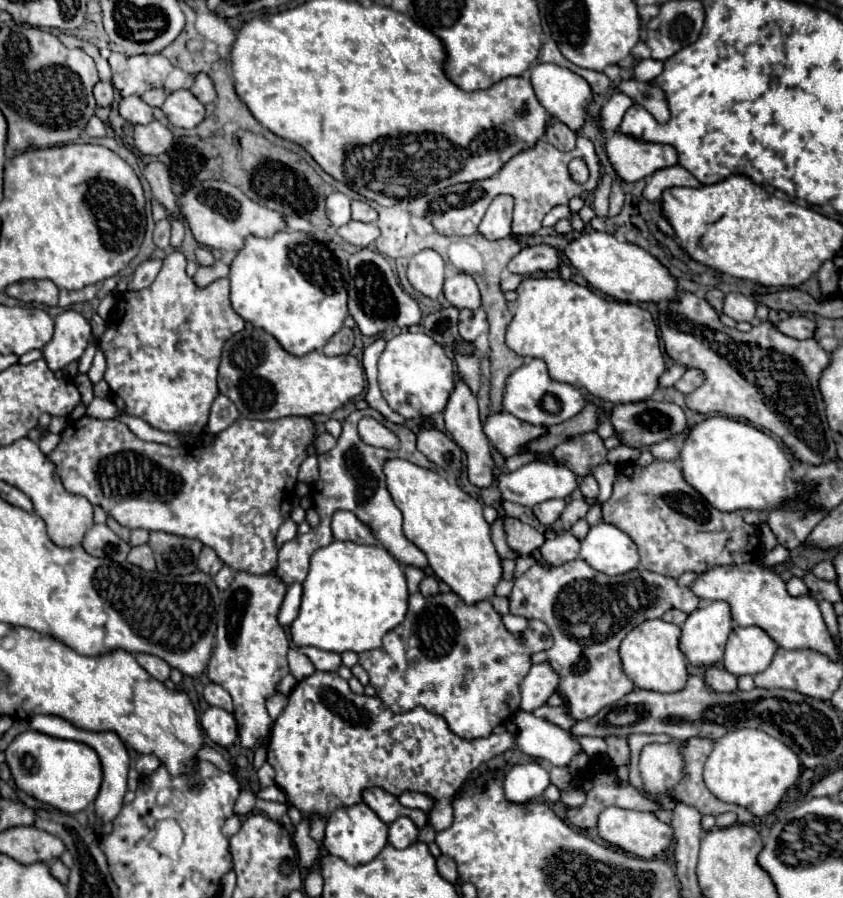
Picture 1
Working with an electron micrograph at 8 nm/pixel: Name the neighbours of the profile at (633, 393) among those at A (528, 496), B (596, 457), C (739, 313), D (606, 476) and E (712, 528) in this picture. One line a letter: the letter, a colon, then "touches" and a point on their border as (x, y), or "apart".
A: apart
B: apart
C: apart
D: apart
E: apart

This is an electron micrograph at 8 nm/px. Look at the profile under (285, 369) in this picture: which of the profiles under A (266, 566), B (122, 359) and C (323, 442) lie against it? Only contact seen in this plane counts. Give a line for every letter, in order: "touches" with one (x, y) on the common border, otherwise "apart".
A: touches (273, 419)
B: touches (219, 359)
C: apart

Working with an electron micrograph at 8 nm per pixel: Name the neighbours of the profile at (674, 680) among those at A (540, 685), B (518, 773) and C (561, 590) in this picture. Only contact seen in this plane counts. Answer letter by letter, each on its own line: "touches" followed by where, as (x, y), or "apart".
A: apart
B: apart
C: touches (619, 647)

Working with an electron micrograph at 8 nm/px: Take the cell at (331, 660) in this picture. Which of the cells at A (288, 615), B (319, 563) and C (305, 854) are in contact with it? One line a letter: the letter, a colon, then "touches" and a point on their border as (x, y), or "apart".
A: apart
B: touches (327, 650)
C: touches (326, 670)

